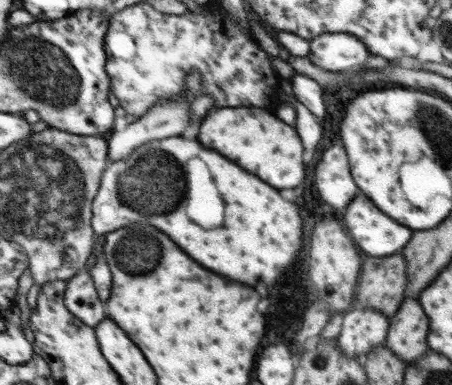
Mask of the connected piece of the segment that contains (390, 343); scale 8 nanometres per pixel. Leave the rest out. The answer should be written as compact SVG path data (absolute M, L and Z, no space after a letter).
M405 298L400 311L391 319L389 335L384 345L404 361L416 360L428 351L428 317L416 299Z

